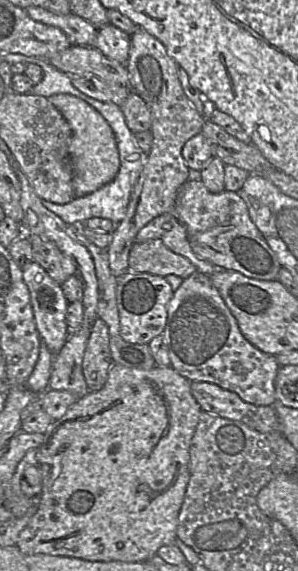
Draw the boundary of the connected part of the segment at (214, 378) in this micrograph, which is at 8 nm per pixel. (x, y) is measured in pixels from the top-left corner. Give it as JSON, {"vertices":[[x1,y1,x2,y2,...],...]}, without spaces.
{"vertices":[[195,272,174,291,162,336,171,367,189,381,216,384,257,406,275,403,275,379,280,368,276,356,262,352,243,336,210,276]]}

